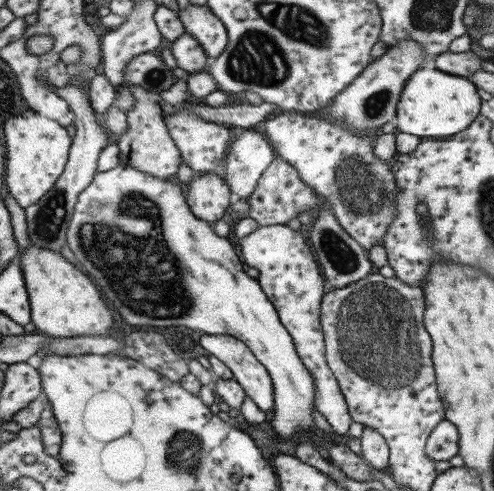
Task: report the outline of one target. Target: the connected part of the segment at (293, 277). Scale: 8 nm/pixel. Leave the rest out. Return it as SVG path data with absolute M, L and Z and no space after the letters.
M275 224L260 227L259 230L239 242L244 262L249 267L256 268L260 273L257 280L267 293L269 300L276 305L282 323L292 333L299 357L311 373L313 384L315 384L316 407L314 409L325 417L335 435L347 435L351 418L347 413L343 395L337 387L337 381L327 366L324 356L324 340L319 324L323 278L317 270L317 264L313 260L309 246L305 244L303 233L283 224Z

